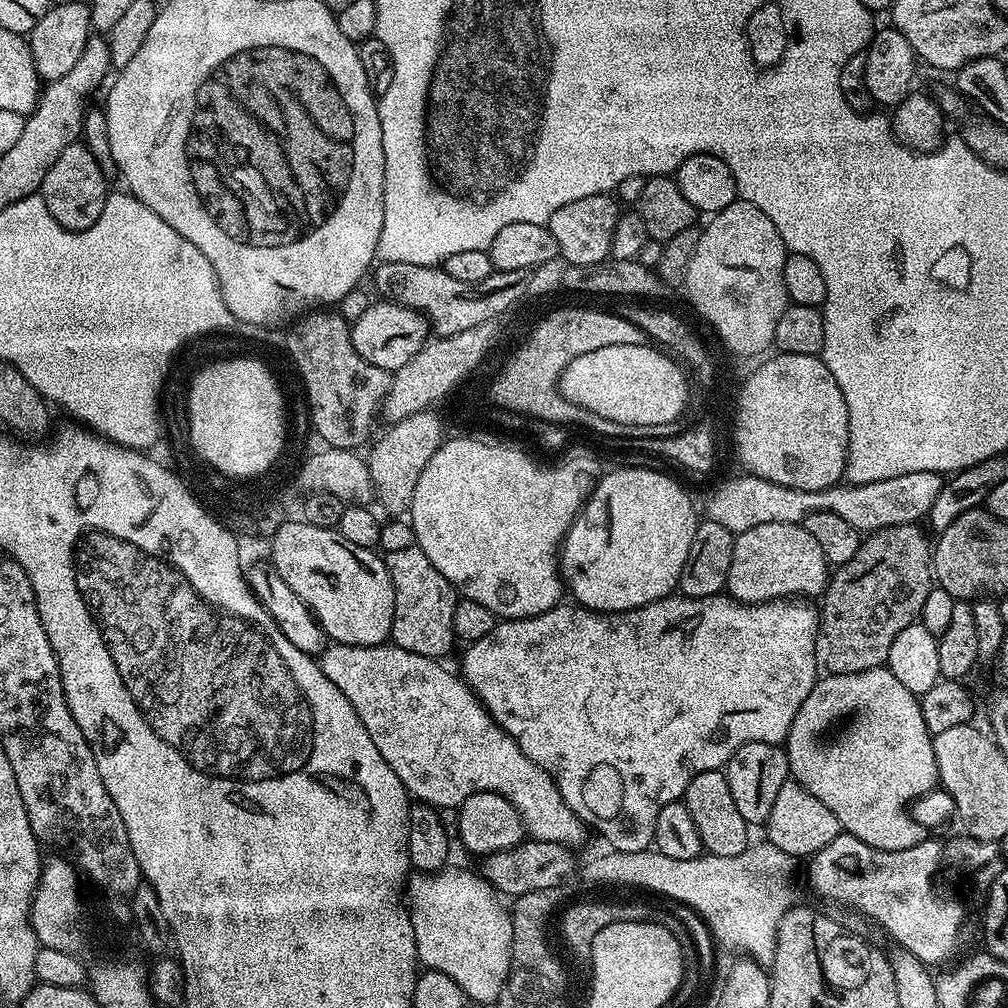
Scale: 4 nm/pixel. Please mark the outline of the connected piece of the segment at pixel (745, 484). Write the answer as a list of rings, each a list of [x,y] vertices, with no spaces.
[[[914,471],[882,482],[849,484],[841,482],[826,490],[794,490],[766,482],[751,474],[739,474],[724,480],[708,496],[707,519],[726,526],[732,533],[754,530],[762,522],[803,524],[810,514],[829,512],[850,522],[862,534],[871,534],[890,526],[914,524],[927,517],[938,496],[944,478],[934,471]]]

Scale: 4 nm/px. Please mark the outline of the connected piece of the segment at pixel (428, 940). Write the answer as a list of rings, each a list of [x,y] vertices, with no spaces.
[[[445,866],[436,872],[413,873],[406,884],[411,925],[414,926],[416,954],[427,969],[448,974],[469,1001],[493,1005],[509,983],[512,967],[513,922],[511,911],[498,899],[496,890],[475,871]]]

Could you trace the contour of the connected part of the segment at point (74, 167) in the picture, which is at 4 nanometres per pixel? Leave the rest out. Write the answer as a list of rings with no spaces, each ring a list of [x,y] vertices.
[[[77,142],[66,146],[62,150],[62,155],[54,166],[50,166],[50,174],[42,182],[38,195],[46,202],[46,210],[54,214],[54,220],[71,232],[81,232],[94,222],[102,214],[110,195],[109,177],[102,174],[94,154],[90,154],[88,145],[83,142]]]

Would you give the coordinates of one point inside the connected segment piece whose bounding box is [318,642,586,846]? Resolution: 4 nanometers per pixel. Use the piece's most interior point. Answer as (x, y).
(435, 734)

